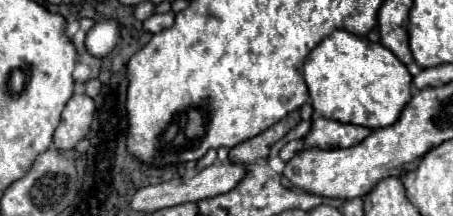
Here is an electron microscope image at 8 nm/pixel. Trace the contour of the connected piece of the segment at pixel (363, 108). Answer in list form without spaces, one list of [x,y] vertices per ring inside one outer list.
[[[335,30],[311,50],[311,54],[305,60],[303,74],[309,86],[315,114],[337,120],[337,122],[345,122],[345,124],[359,124],[371,130],[391,126],[397,122],[397,118],[401,116],[401,110],[411,100],[411,74],[407,66],[383,44],[369,42],[367,38],[349,34],[345,30]]]

